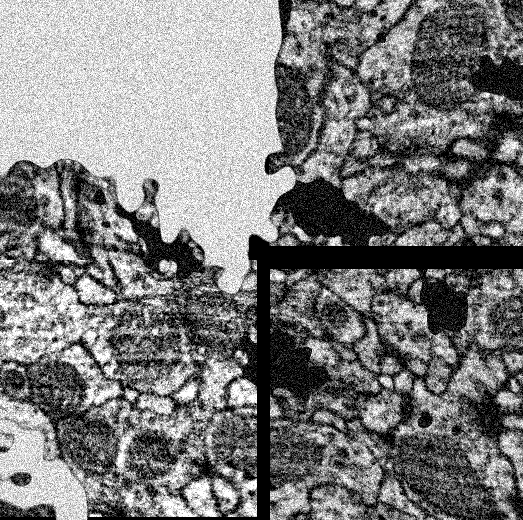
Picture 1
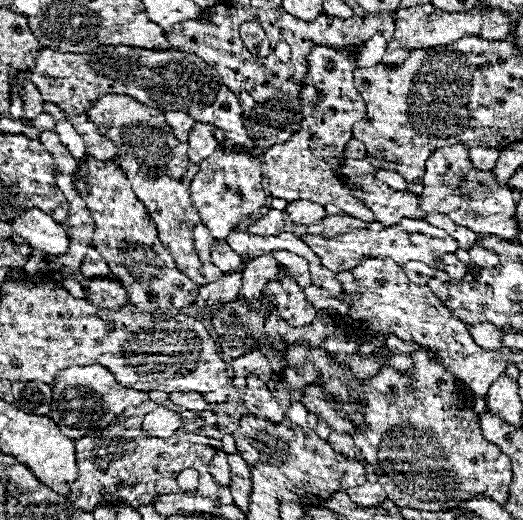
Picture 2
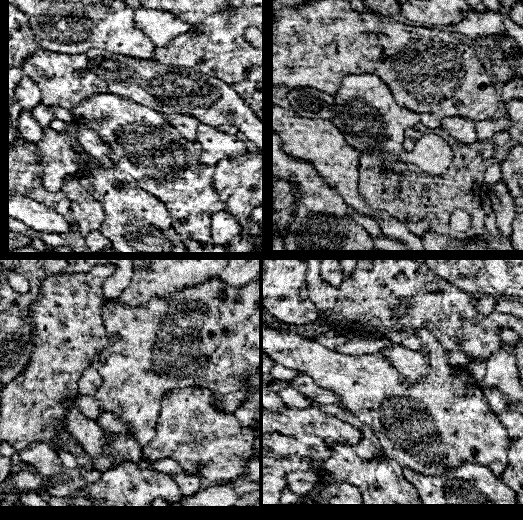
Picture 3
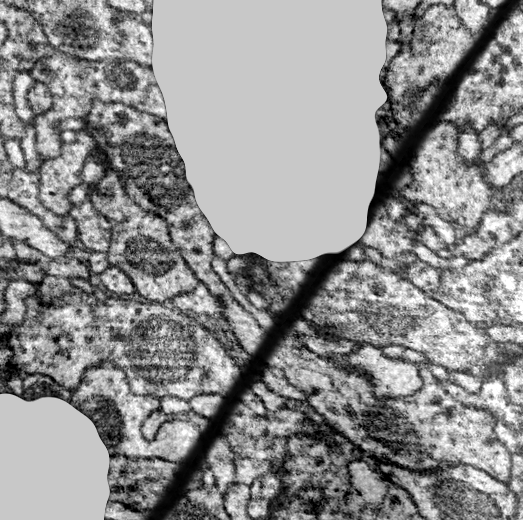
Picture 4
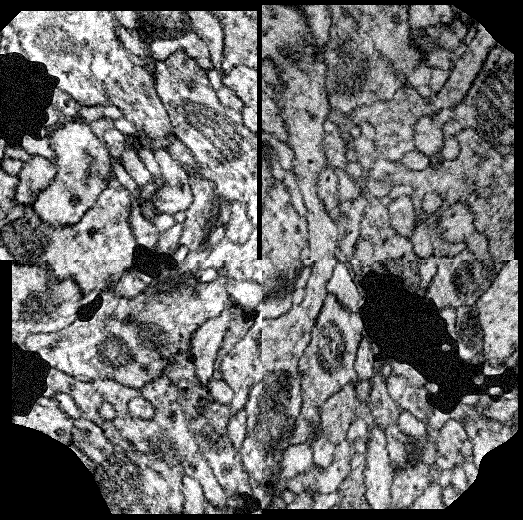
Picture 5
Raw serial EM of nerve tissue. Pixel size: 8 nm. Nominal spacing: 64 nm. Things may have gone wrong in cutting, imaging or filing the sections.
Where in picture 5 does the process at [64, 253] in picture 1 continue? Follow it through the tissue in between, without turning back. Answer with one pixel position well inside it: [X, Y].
[379, 475]

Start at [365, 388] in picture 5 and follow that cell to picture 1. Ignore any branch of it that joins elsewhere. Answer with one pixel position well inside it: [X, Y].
[100, 268]

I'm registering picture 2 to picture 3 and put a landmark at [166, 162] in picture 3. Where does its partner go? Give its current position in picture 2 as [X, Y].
[156, 163]

